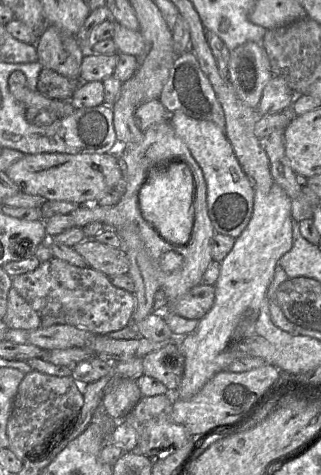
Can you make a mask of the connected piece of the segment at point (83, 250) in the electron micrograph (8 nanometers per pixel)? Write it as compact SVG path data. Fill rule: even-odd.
M85 239L73 246L73 249L86 261L88 267L108 277L128 273L129 261L120 248L107 246L94 239Z

